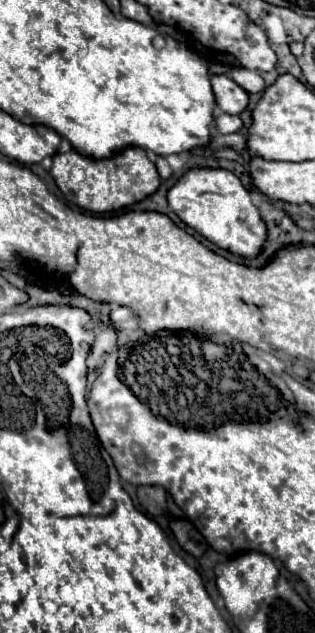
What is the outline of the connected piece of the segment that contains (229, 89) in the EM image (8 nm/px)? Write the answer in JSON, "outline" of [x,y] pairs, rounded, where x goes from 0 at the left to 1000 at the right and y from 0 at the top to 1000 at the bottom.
{"outline":[[[708,118],[670,125],[676,137],[689,137],[695,144],[714,144],[714,147],[689,147],[689,169],[714,179],[733,179],[733,182],[765,179],[790,163],[784,144],[752,137],[740,128],[721,128],[721,131],[702,131],[702,128],[714,128]]]}

